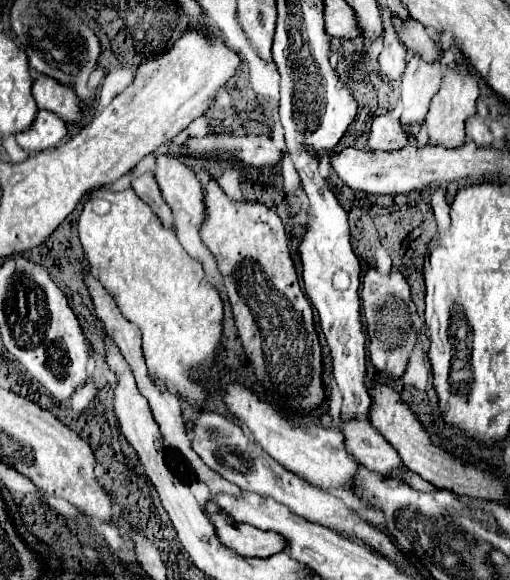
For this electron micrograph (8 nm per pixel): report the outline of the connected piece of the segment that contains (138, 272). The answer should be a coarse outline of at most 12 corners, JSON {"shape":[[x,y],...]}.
{"shape":[[150,172],[92,190],[86,260],[152,376],[206,388],[222,300]]}

